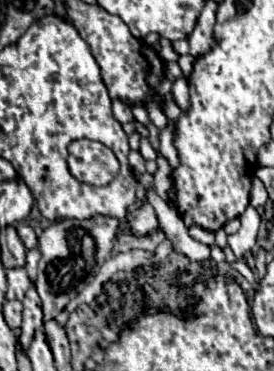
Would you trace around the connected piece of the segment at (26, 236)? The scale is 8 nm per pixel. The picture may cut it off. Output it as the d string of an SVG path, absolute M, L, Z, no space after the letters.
M18 223L18 225L16 225L16 231L18 231L22 243L26 245L26 249L34 249L34 247L38 245L38 241L36 241L36 233L34 233L34 229L32 229L30 225Z

